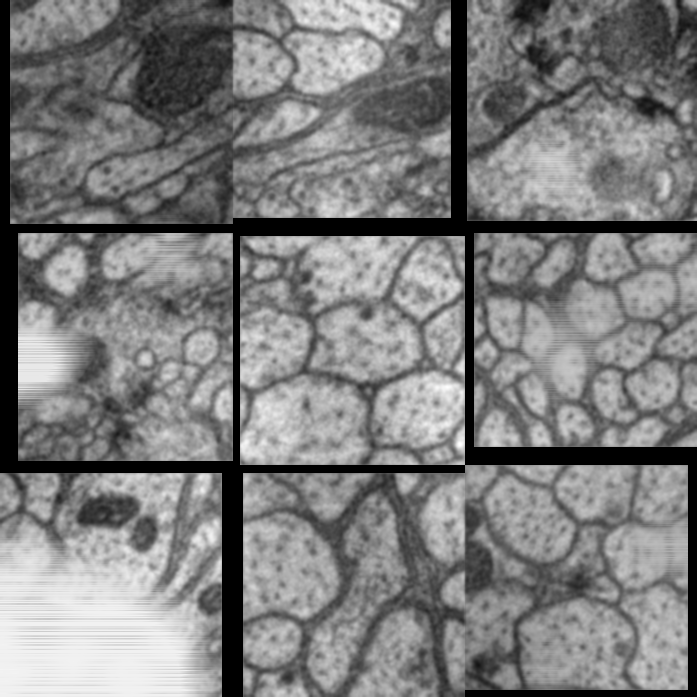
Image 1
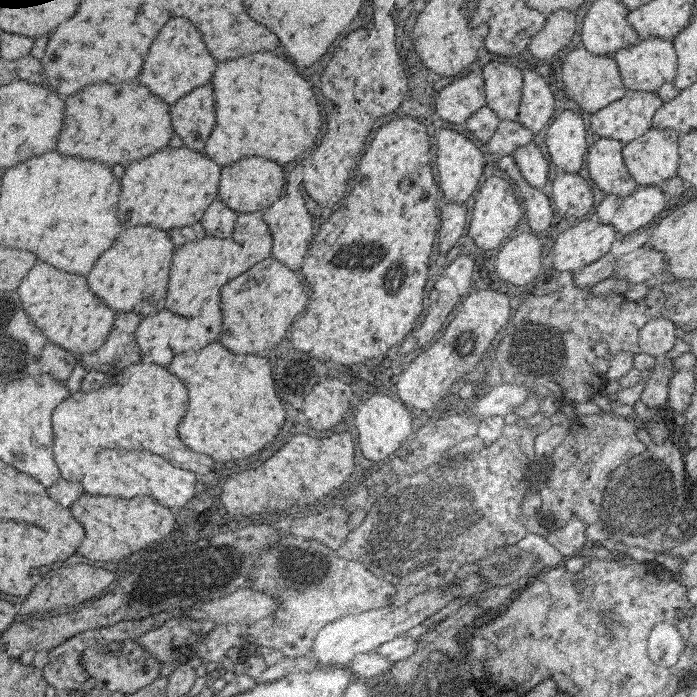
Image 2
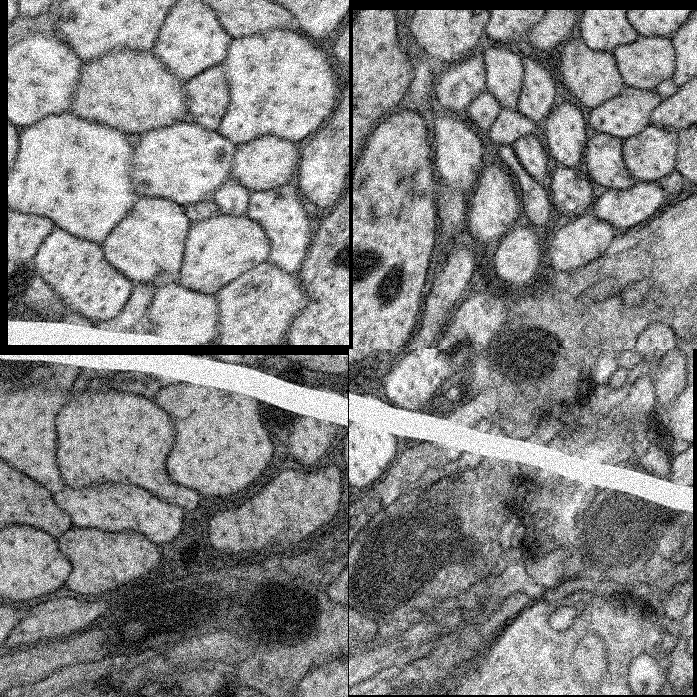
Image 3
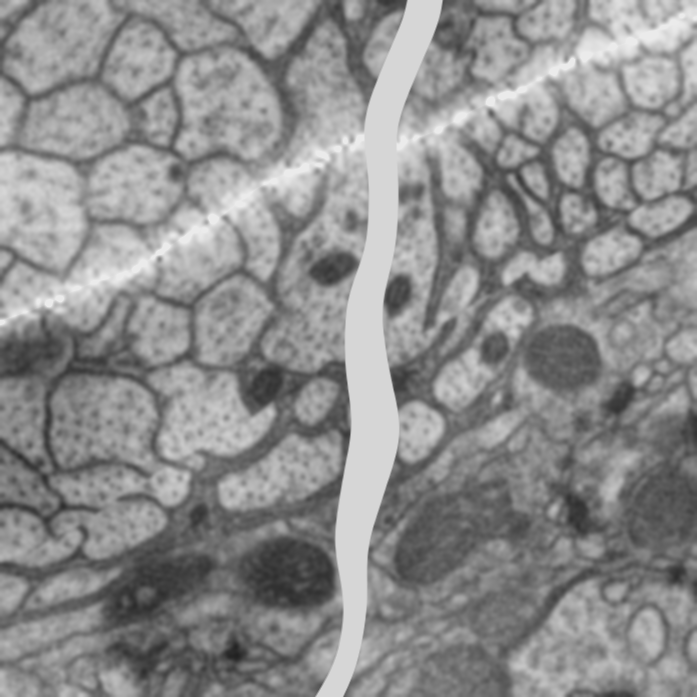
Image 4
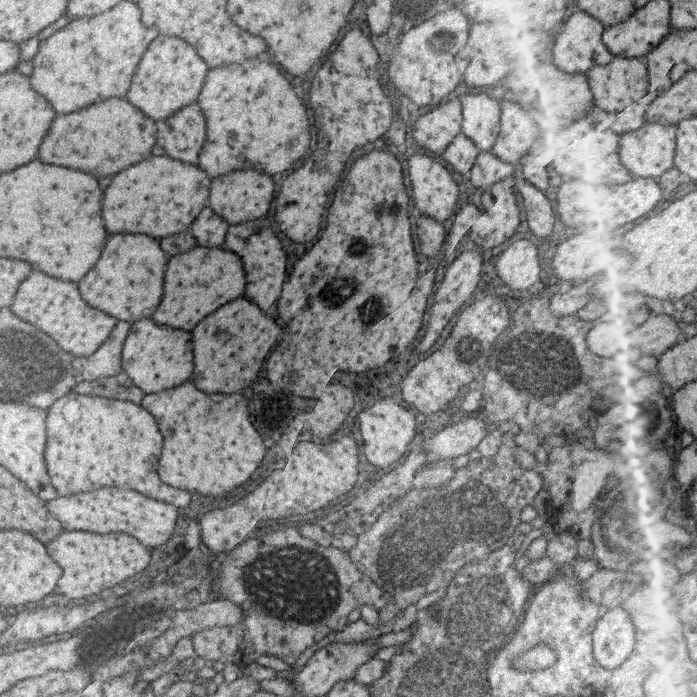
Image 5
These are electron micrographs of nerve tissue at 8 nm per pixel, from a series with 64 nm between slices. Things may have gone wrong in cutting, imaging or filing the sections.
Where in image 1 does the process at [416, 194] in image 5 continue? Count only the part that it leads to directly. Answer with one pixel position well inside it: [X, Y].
[464, 652]

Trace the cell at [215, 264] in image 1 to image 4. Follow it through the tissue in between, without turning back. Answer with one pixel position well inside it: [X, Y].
[650, 280]

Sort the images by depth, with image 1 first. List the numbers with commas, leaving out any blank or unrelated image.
1, 2, 3, 4, 5

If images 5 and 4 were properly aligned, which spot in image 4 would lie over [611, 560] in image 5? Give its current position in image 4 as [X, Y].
[639, 557]

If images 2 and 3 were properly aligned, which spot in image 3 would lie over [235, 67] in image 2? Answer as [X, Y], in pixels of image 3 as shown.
[251, 45]

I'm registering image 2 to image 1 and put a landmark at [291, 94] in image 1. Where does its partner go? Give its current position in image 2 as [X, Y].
[81, 560]

